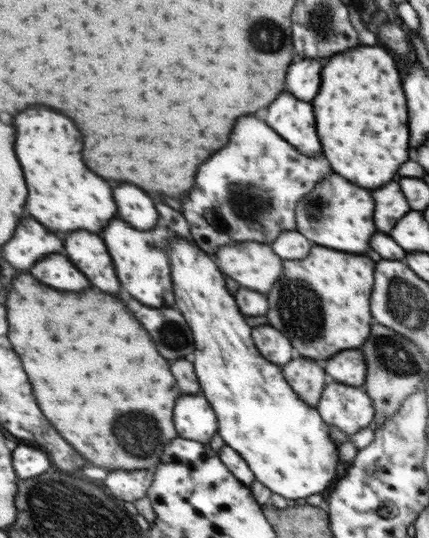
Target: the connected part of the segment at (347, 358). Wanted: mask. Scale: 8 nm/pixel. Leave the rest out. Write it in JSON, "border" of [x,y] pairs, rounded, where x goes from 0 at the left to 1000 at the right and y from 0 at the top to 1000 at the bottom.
{"border":[[[832,649],[828,652],[800,652],[800,660],[781,660],[781,667],[767,667],[758,682],[762,682],[762,697],[772,697],[774,708],[834,721],[846,719],[853,712],[855,678],[851,678],[846,656]]]}

